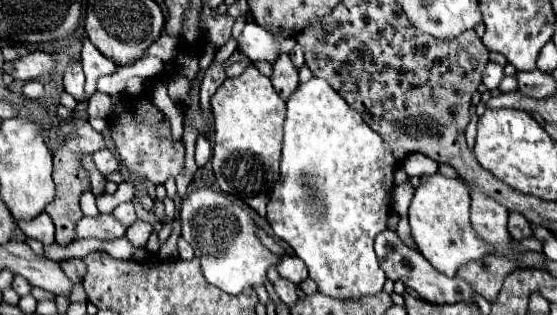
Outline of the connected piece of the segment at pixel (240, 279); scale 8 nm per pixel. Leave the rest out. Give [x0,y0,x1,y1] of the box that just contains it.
[180,188,280,294]

